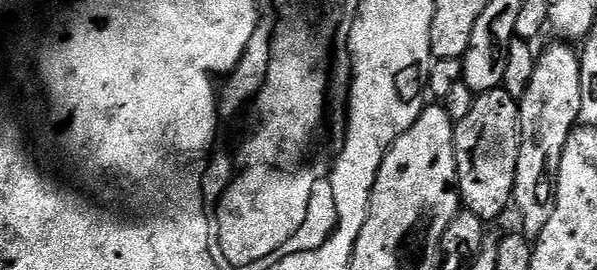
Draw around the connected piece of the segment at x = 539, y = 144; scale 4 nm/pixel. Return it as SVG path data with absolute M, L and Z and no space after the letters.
M550 45L537 58L530 86L520 99L522 138L520 139L520 159L516 163L516 183L514 184L513 208L518 208L522 216L521 232L531 239L537 239L548 227L552 211L556 207L560 159L570 134L579 124L580 67L579 54L566 45Z

